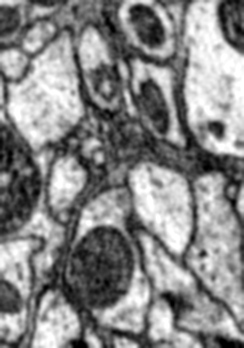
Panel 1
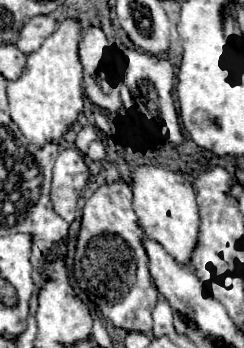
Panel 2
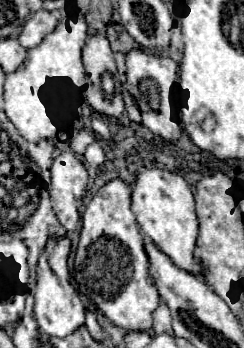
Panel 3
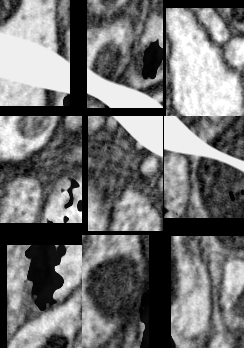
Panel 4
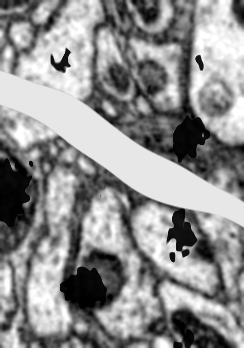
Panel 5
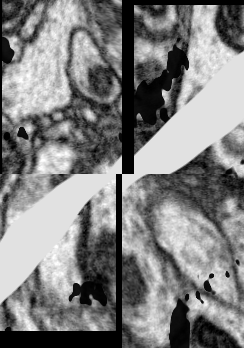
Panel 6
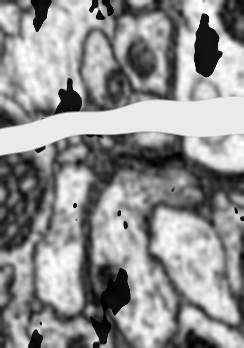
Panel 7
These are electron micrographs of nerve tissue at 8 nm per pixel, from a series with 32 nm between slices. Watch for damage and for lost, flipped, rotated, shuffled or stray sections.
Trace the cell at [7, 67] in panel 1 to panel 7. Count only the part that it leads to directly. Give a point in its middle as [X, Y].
[8, 14]

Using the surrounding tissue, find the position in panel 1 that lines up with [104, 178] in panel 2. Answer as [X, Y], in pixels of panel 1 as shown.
[105, 180]

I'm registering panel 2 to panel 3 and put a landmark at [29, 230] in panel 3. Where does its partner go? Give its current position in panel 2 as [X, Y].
[28, 226]

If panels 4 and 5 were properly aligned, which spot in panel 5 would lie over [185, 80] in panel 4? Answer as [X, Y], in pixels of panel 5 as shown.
[76, 65]

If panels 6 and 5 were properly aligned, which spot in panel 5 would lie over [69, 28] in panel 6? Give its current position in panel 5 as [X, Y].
[95, 22]

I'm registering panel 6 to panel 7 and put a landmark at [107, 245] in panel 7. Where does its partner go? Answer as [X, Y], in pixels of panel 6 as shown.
[106, 221]

